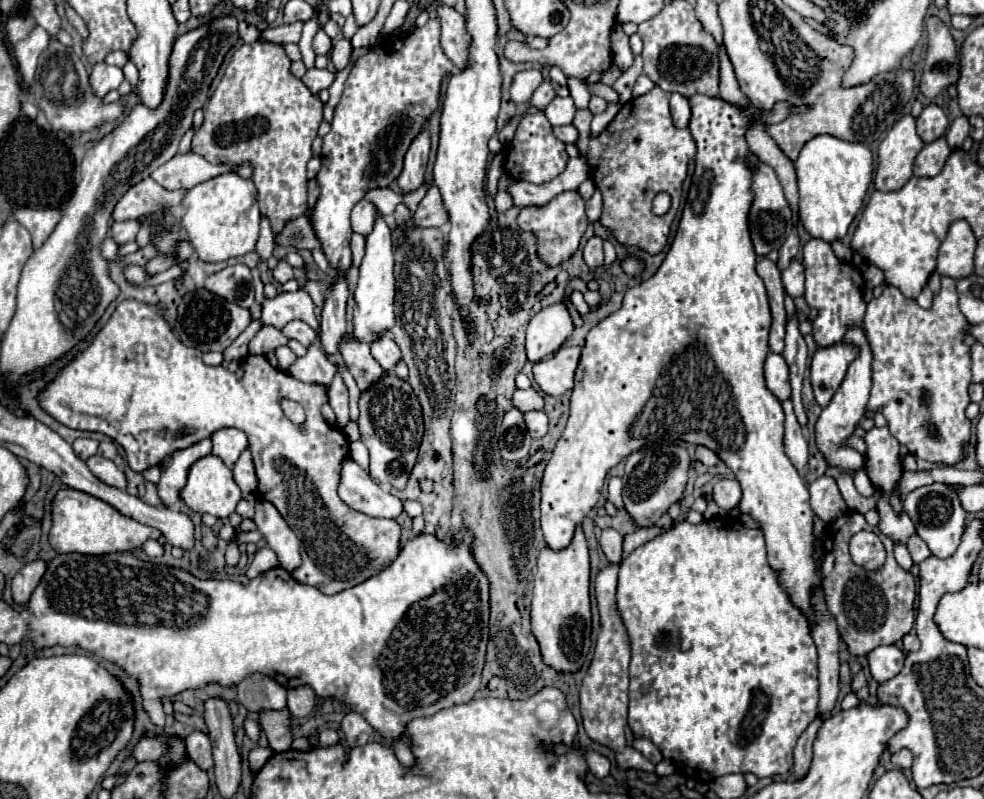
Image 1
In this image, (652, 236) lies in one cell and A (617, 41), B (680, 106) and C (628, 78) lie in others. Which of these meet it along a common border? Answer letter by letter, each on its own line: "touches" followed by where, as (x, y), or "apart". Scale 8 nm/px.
A: apart
B: touches (671, 116)
C: touches (627, 101)

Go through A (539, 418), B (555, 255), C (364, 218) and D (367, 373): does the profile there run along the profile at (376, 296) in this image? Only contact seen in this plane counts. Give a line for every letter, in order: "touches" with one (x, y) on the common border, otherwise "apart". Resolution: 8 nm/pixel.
A: apart
B: apart
C: touches (373, 226)
D: touches (359, 340)

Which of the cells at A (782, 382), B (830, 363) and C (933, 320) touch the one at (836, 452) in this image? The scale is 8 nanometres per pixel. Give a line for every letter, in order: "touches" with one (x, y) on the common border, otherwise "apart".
A: apart
B: touches (846, 369)
C: touches (871, 364)

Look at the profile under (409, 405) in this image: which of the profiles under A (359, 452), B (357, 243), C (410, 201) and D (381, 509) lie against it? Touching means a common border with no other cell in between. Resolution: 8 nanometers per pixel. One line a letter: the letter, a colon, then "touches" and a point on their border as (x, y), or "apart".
A: touches (368, 453)
B: apart
C: apart
D: touches (375, 480)

